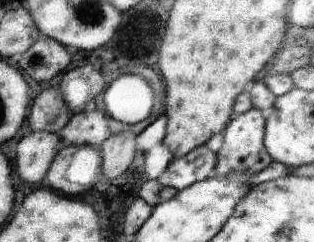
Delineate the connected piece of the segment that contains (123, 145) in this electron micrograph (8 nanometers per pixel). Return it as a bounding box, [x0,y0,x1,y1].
[101,130,137,178]

